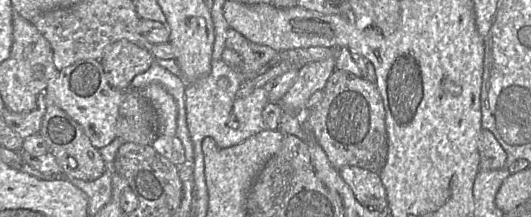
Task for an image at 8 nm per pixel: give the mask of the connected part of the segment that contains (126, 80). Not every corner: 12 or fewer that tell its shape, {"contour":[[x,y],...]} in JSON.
{"contour":[[127,40],[101,58],[108,84],[126,91],[154,62]]}

